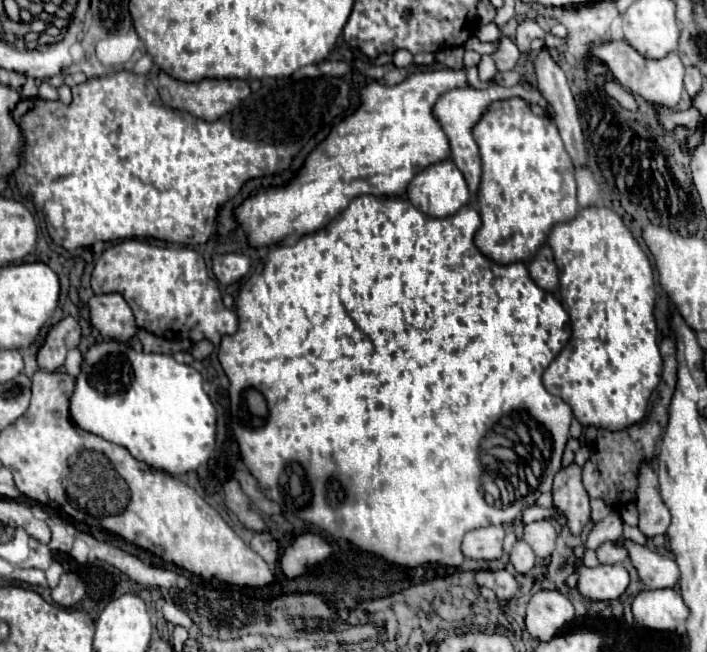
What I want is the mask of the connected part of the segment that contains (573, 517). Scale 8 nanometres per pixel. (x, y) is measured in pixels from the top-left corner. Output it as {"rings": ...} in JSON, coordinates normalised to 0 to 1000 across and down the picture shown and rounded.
{"rings":[[[806,710],[795,716],[784,732],[781,778],[801,796],[801,808],[809,821],[820,821],[835,802],[835,765],[823,744],[823,716]]]}

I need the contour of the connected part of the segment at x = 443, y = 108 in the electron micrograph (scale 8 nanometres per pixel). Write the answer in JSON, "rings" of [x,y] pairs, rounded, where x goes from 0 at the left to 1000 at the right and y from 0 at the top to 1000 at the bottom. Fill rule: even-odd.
{"rings":[[[693,127],[687,137],[673,137],[668,130],[659,130],[659,133],[645,133],[639,140],[631,140],[628,146],[622,146],[622,152],[617,155],[617,164],[614,164],[614,176],[617,176],[617,186],[622,189],[625,201],[631,204],[634,210],[634,219],[636,219],[636,238],[639,238],[639,247],[645,250],[645,256],[653,262],[659,281],[662,281],[662,290],[668,299],[673,299],[676,293],[676,284],[679,284],[679,265],[682,265],[682,253],[679,253],[679,238],[676,238],[676,222],[668,210],[668,195],[673,192],[673,186],[682,179],[682,173],[690,167],[690,161],[696,155],[704,155],[704,152],[716,152],[716,149],[738,149],[750,160],[762,161],[771,169],[775,158],[761,138],[744,138],[737,130],[730,130],[724,135],[707,133],[702,127]]]}

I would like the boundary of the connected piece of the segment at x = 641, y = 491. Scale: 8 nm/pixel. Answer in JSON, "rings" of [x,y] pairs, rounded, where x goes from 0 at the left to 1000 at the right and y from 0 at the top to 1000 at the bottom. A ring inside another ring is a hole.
{"rings":[[[922,710],[911,713],[905,719],[902,729],[902,765],[900,765],[900,778],[905,787],[905,802],[902,811],[914,821],[914,824],[928,824],[928,821],[939,821],[948,802],[948,787],[942,781],[942,775],[934,765],[931,756],[931,732],[925,725]]]}

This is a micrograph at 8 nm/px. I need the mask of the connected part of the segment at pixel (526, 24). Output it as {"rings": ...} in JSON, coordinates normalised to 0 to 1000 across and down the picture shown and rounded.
{"rings":[[[738,29],[736,35],[733,35],[733,44],[730,44],[730,69],[736,72],[736,78],[744,84],[747,81],[747,66],[752,63],[752,60],[758,60],[758,57],[767,57],[767,54],[761,54],[761,51],[772,51],[758,32],[752,32],[752,29]]]}

